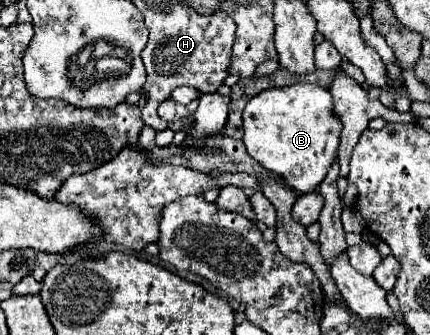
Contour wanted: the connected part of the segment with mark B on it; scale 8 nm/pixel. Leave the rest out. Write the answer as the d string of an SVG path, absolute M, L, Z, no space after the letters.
M311 83L271 87L257 93L243 109L243 143L247 153L265 169L279 173L287 185L307 193L315 191L329 171L339 147L341 119L335 115L331 93Z

